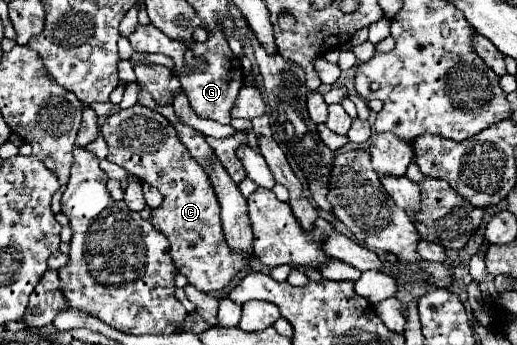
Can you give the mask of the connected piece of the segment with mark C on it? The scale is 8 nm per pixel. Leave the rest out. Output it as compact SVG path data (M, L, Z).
M142 105L120 109L104 121L100 133L108 143L108 161L124 167L164 195L162 205L151 212L154 215L152 225L168 237L172 261L178 271L188 277L190 285L202 293L216 293L230 285L236 273L252 269L250 255L240 251L234 253L224 239L218 197L204 167L186 153L186 147L160 113Z

